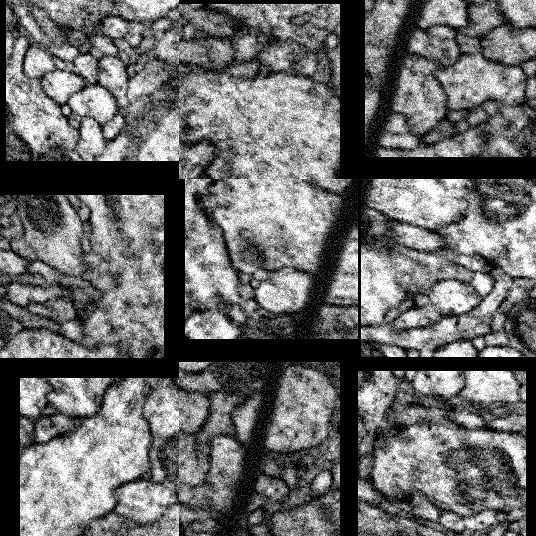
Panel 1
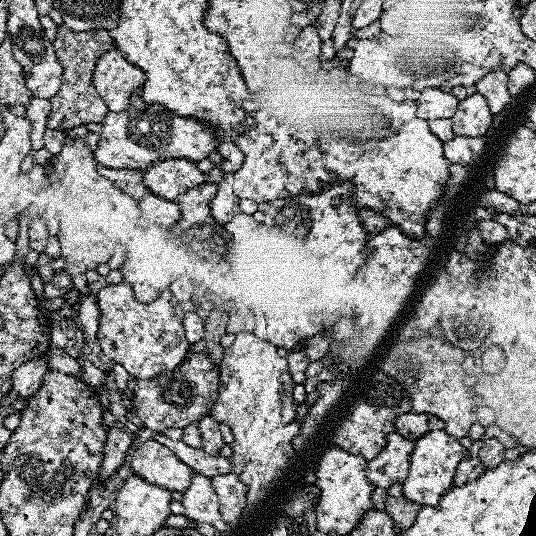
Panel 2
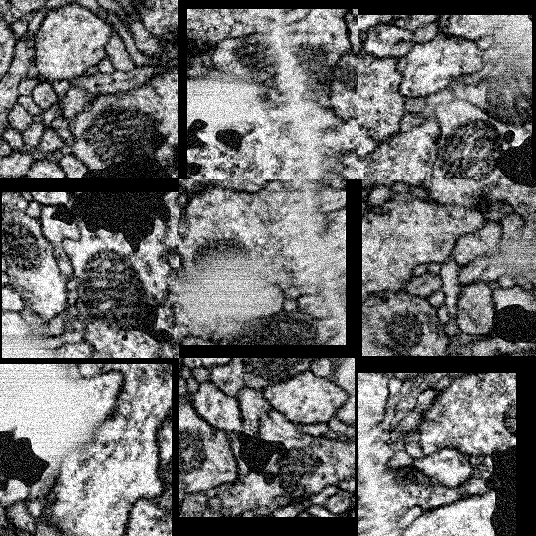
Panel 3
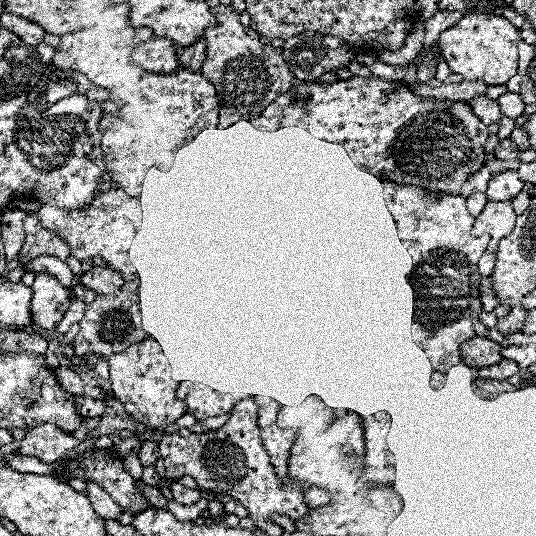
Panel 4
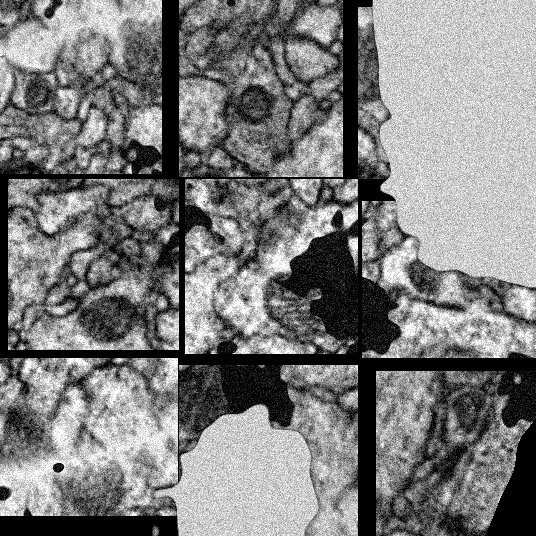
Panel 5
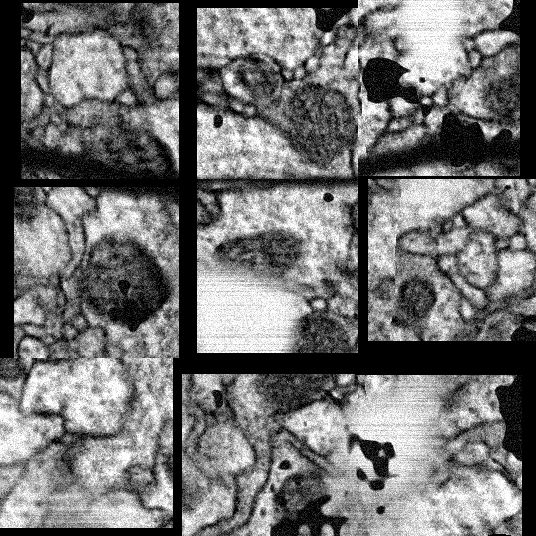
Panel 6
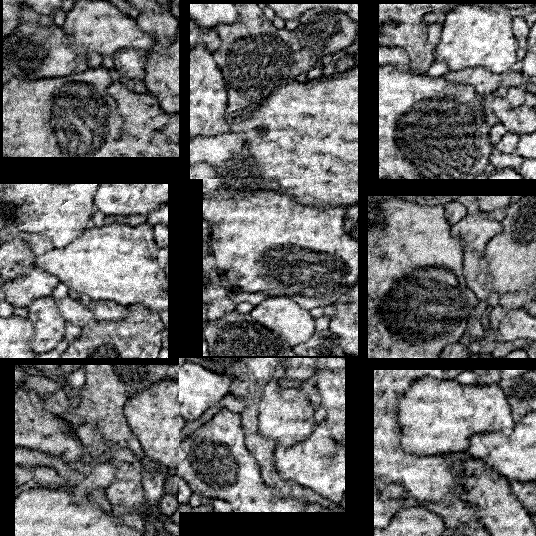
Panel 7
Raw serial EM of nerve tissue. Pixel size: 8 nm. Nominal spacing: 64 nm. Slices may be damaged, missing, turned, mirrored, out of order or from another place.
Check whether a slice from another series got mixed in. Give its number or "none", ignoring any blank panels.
none

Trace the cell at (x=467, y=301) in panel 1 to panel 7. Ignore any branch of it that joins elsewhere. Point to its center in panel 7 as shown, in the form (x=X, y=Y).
(x=21, y=293)

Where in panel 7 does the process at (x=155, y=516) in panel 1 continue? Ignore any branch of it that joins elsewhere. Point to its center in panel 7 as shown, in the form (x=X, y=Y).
(x=412, y=528)

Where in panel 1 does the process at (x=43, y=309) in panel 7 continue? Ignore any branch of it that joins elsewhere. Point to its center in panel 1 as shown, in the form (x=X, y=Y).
(x=441, y=377)

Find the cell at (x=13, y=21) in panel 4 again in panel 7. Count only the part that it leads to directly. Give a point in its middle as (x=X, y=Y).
(x=46, y=4)

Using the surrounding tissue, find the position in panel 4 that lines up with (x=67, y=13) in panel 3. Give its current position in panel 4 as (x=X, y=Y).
(x=484, y=22)

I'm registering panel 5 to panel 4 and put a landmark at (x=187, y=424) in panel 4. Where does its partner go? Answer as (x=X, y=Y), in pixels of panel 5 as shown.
(x=160, y=301)

